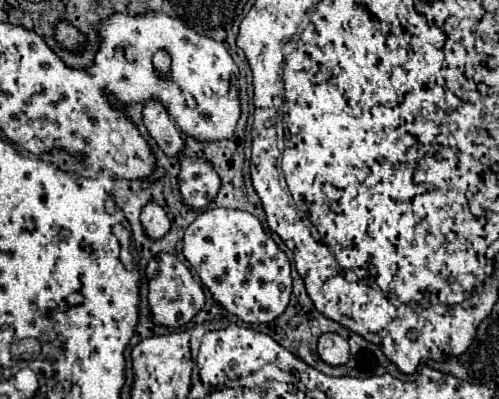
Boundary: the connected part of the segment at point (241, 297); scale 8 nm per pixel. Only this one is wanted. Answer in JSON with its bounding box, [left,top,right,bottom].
[183,208,292,324]

